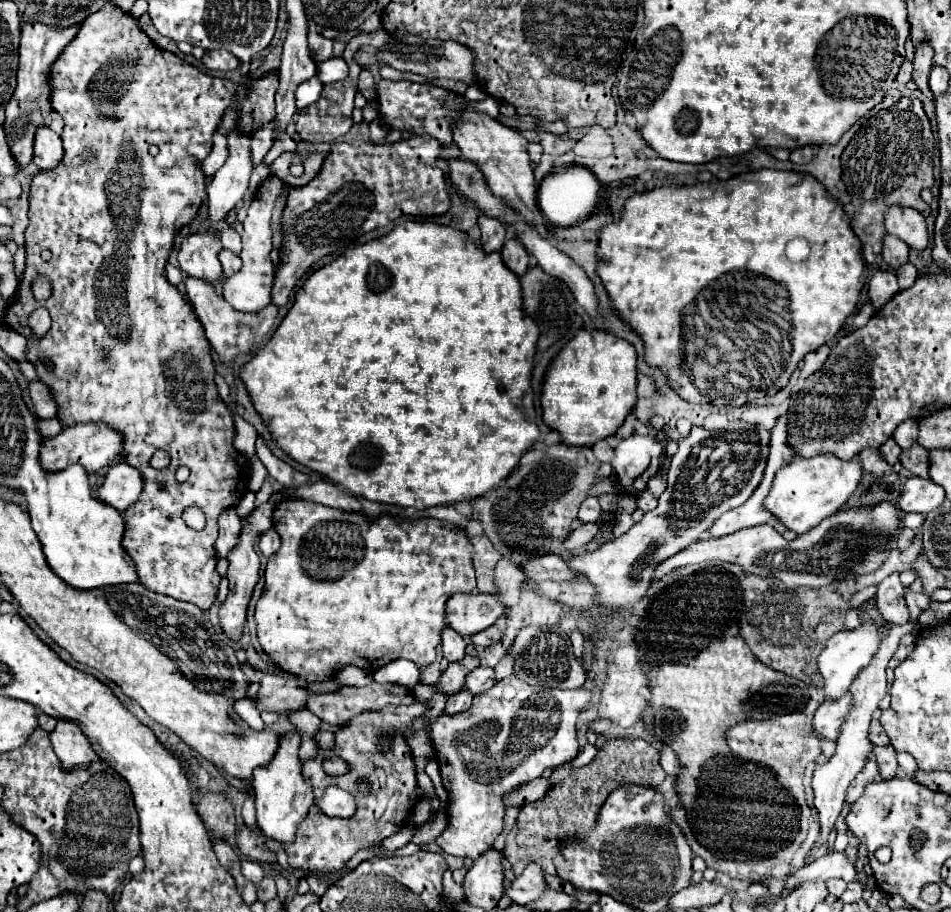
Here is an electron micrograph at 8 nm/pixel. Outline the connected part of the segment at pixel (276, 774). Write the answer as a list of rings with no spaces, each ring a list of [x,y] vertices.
[[[285,734],[285,740],[279,742],[277,756],[273,756],[273,760],[265,768],[257,768],[257,772],[253,772],[257,824],[265,836],[285,844],[295,840],[299,824],[307,818],[311,804],[315,802],[311,786],[301,776],[301,762],[297,760],[297,748],[299,748],[297,736]]]

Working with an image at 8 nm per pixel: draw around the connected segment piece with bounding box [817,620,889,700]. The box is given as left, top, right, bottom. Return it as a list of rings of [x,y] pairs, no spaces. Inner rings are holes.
[[[867,620],[867,622],[861,622],[861,626],[855,628],[855,630],[841,630],[841,632],[837,632],[837,634],[833,634],[829,638],[829,642],[825,644],[823,652],[817,658],[819,672],[825,678],[825,698],[829,698],[829,700],[835,698],[837,700],[849,690],[851,682],[871,662],[871,658],[877,652],[881,640],[887,634],[889,634],[889,630],[885,626],[879,626],[873,620]]]

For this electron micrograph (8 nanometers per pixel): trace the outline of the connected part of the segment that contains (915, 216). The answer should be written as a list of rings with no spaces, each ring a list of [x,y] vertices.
[[[891,208],[885,214],[885,228],[889,234],[901,238],[909,248],[923,252],[929,246],[925,216],[913,208]]]

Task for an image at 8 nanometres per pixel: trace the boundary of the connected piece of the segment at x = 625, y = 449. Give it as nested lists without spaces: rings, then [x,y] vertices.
[[[631,434],[615,448],[613,474],[619,478],[621,490],[627,494],[641,494],[647,480],[655,476],[663,462],[663,446],[653,436]]]

